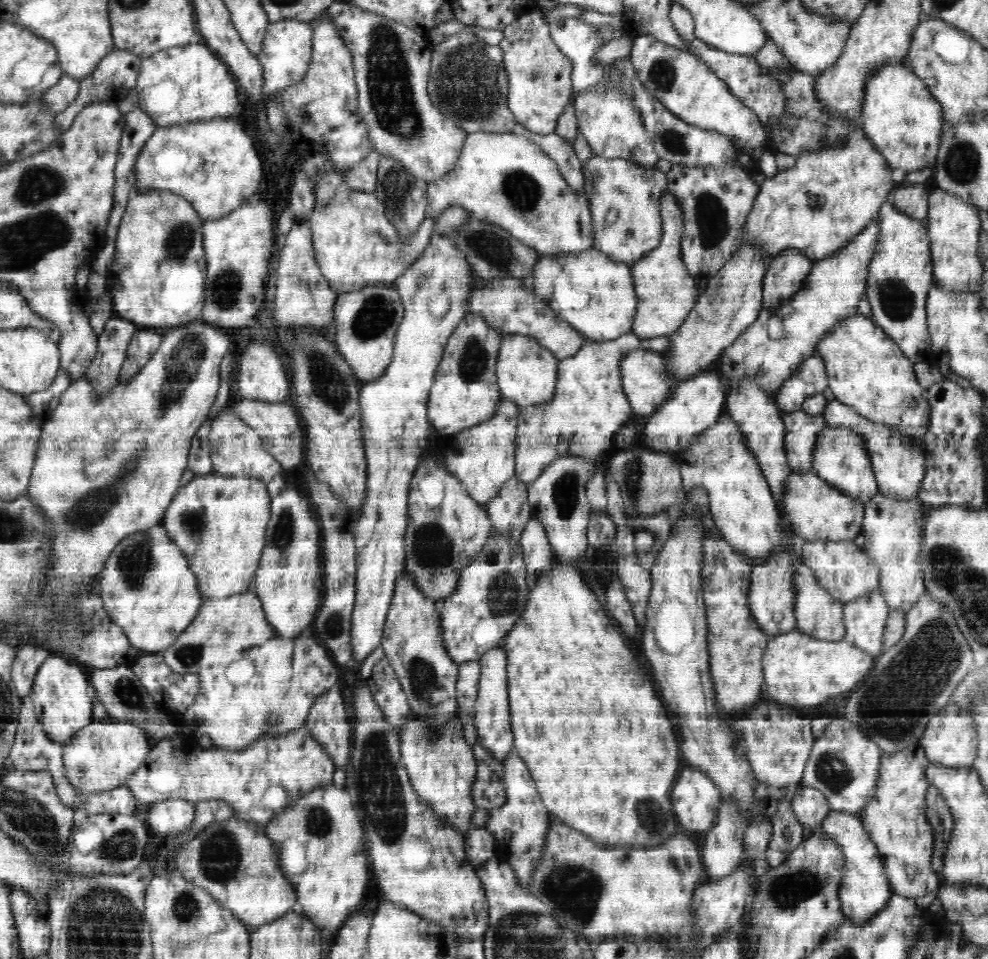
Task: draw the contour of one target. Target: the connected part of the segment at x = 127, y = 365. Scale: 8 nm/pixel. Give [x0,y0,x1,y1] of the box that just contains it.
[119,328,164,384]

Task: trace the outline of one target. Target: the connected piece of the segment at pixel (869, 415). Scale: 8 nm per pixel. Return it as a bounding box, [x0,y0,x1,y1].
[816,311,930,448]

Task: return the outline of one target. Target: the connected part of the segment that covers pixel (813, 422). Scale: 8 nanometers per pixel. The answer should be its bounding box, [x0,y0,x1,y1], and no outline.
[781,410,827,473]

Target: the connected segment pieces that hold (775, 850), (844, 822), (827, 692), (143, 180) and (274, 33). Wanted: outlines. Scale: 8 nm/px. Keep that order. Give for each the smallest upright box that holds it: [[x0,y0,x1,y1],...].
[[766,792,804,867],[821,811,893,924],[761,629,875,714],[135,117,264,220],[257,19,317,97]]

